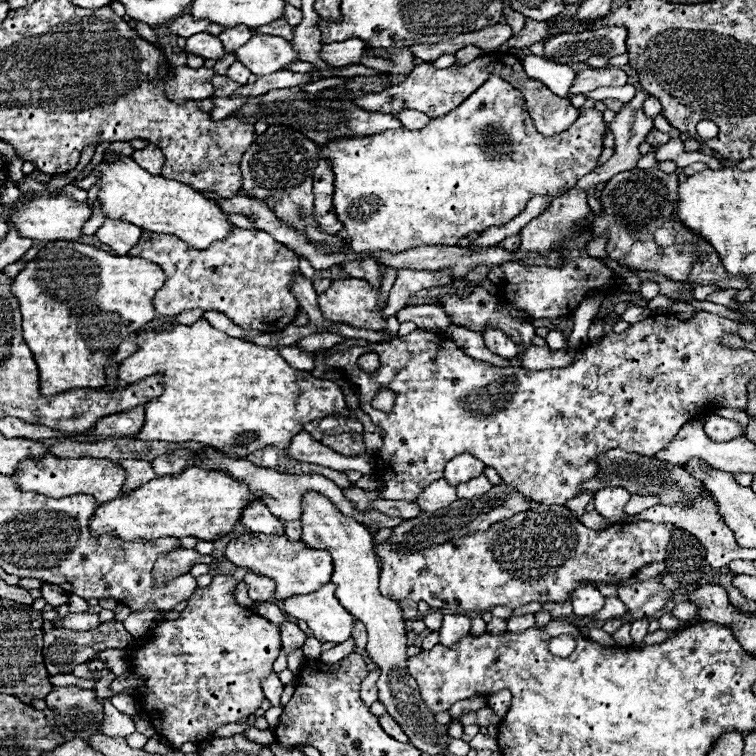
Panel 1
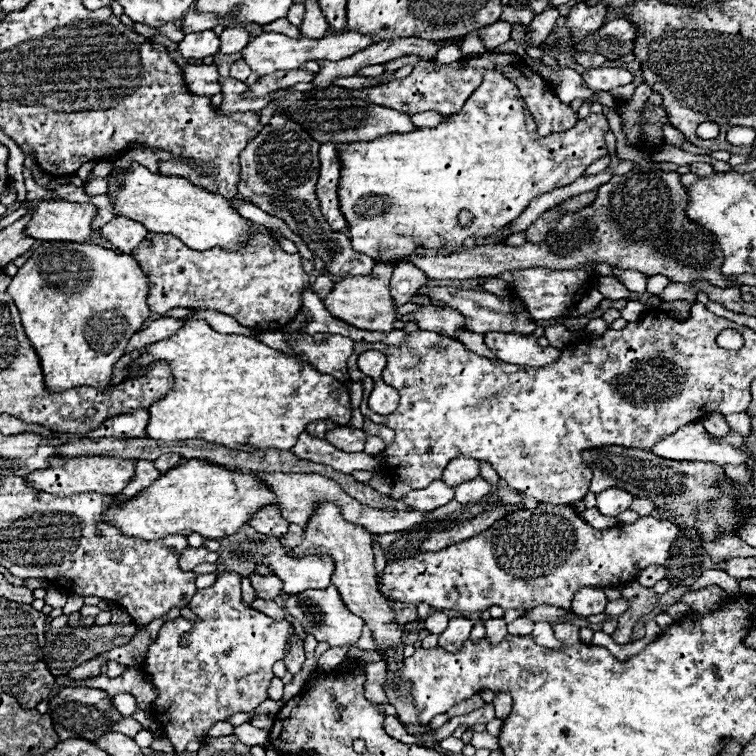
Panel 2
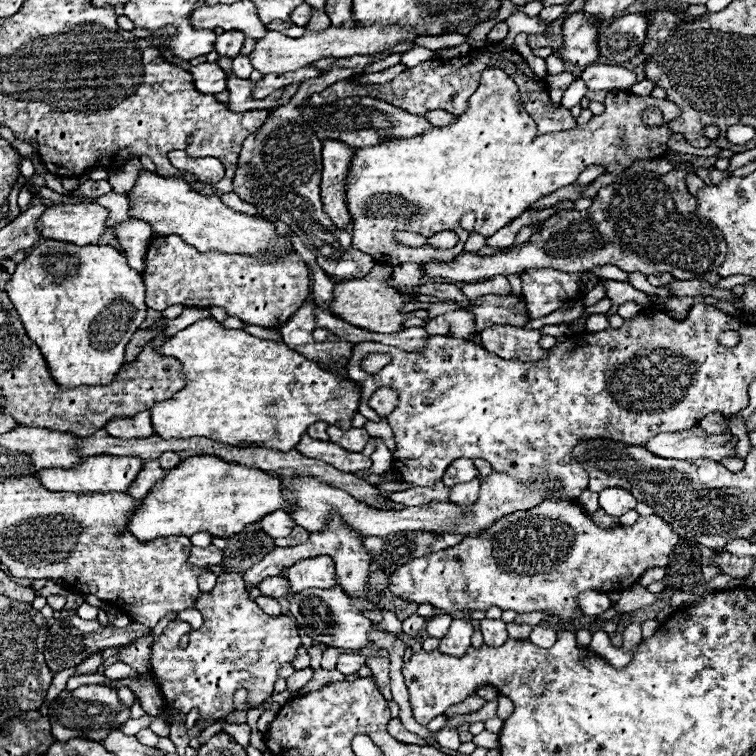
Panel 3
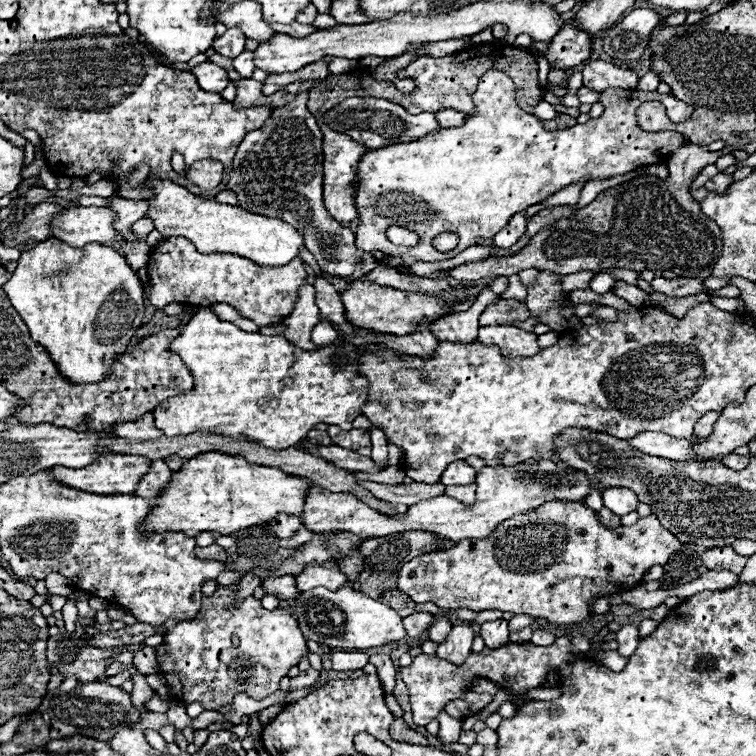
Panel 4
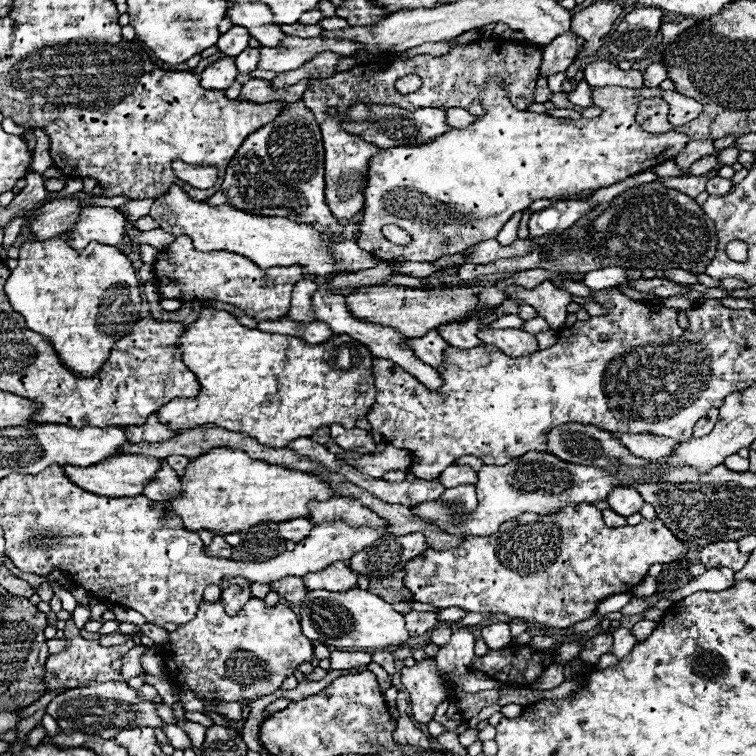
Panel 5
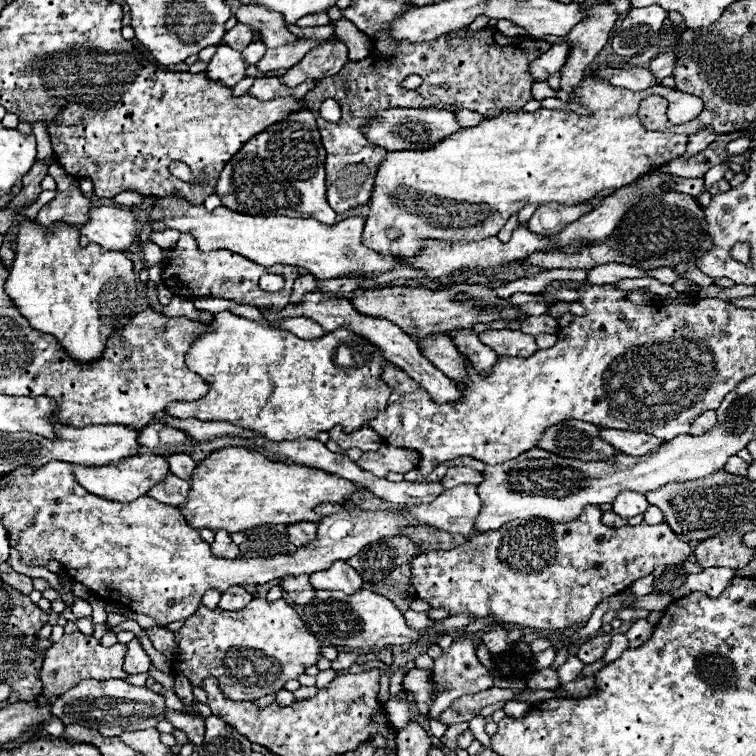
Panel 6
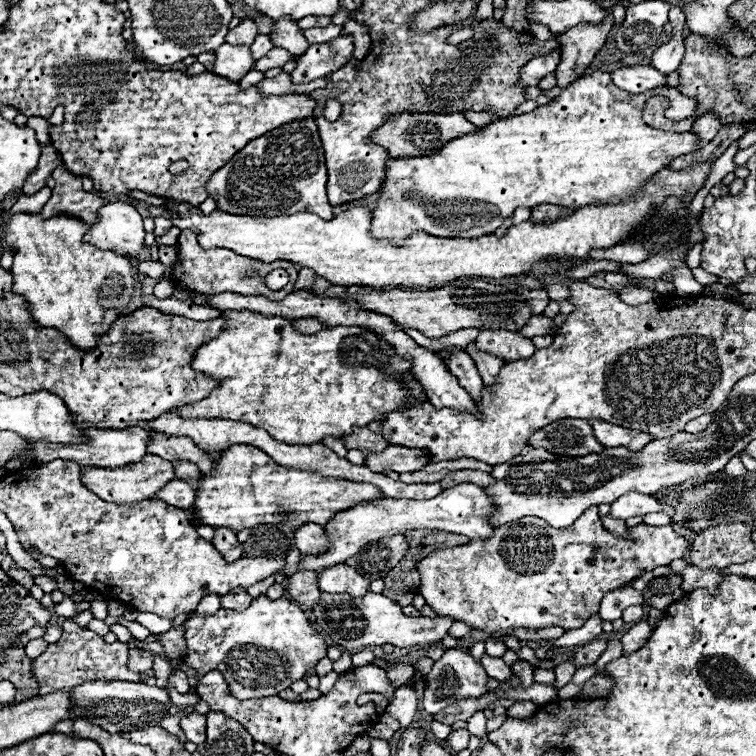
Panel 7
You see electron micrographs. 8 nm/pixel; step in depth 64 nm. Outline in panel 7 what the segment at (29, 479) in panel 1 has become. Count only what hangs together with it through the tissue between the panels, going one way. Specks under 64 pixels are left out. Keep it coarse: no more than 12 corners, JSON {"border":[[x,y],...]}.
{"border":[[148,454],[122,468],[81,467],[102,500],[134,504],[176,478],[174,464]]}

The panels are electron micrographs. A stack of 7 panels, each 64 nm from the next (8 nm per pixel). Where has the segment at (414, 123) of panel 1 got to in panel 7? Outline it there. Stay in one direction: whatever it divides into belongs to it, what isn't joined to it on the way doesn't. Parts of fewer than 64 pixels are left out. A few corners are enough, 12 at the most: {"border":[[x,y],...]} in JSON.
{"border":[[464,112],[476,126],[488,126],[496,120],[492,112]]}

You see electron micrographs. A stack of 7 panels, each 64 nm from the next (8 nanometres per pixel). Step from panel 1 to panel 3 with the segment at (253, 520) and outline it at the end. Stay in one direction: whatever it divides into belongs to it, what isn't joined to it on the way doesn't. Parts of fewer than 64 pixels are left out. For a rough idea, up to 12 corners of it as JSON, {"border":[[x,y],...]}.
{"border":[[276,510],[258,526],[272,538],[286,538],[296,526],[288,512]]}

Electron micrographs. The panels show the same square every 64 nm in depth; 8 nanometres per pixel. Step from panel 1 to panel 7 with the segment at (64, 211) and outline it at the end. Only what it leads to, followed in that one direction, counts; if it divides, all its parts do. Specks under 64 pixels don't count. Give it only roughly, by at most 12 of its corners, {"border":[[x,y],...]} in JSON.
{"border":[[128,202],[100,208],[84,242],[116,254],[146,250],[144,226]]}

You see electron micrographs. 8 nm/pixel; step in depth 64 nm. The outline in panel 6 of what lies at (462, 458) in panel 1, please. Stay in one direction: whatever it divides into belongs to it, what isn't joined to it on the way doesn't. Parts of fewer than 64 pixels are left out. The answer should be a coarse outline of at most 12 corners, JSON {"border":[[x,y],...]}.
{"border":[[450,468],[441,480],[445,489],[462,482],[484,482],[478,470]]}

